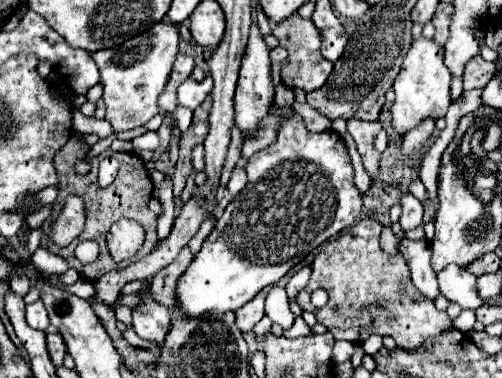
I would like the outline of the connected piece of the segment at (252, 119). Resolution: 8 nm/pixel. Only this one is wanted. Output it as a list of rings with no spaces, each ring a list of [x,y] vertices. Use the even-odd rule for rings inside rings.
[[[252,22],[250,24],[250,38],[248,38],[248,46],[244,50],[244,58],[242,58],[242,66],[240,66],[240,78],[238,78],[238,86],[236,86],[236,96],[234,96],[234,106],[236,106],[236,126],[242,132],[252,132],[256,130],[258,122],[262,118],[268,116],[268,106],[274,102],[274,84],[270,78],[270,56],[268,56],[270,48],[266,46],[258,24]]]

